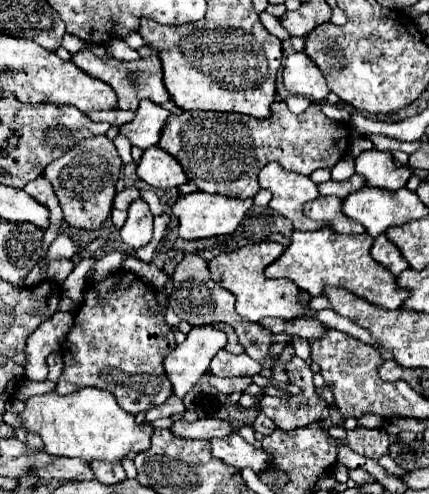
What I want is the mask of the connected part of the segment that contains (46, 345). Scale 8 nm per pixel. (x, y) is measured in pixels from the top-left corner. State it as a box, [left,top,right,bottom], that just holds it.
[25,312,73,382]

